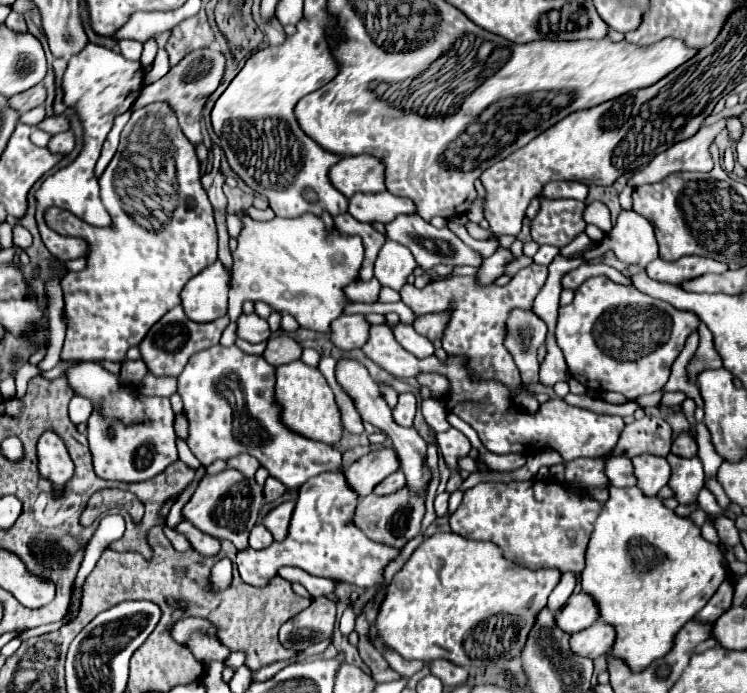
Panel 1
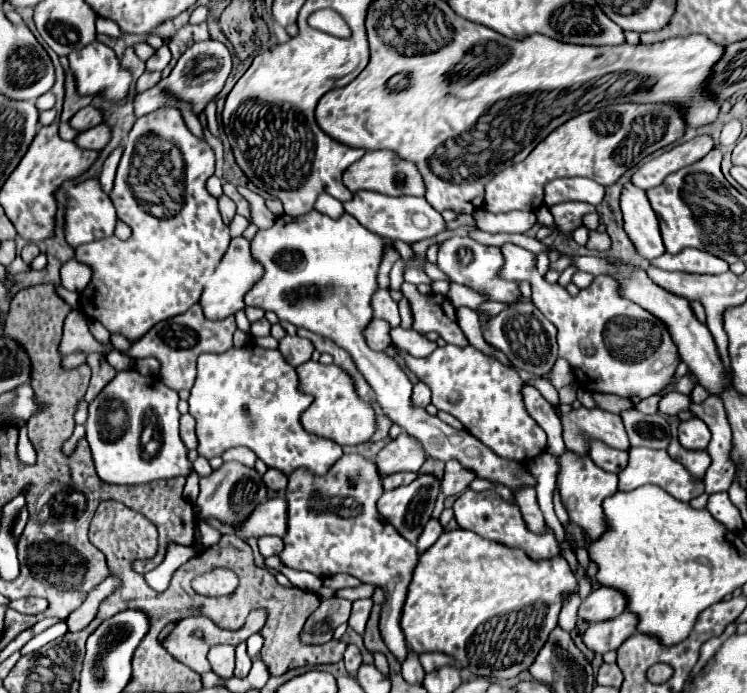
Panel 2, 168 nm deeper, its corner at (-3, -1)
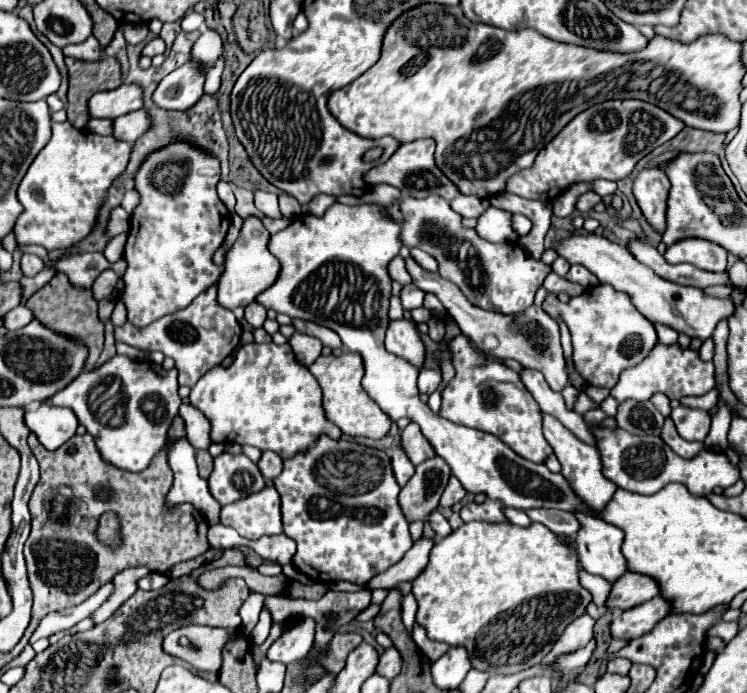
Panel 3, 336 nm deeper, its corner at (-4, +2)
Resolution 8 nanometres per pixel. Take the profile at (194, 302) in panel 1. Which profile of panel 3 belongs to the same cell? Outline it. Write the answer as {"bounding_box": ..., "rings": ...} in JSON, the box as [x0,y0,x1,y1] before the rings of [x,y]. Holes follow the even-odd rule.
{"bounding_box":[217,216,279,310],"rings":[[[249,216],[239,232],[237,242],[225,256],[225,264],[223,264],[225,270],[217,282],[217,304],[223,304],[223,308],[229,310],[235,310],[237,306],[245,308],[255,300],[257,294],[261,294],[277,280],[279,262],[275,260],[273,254],[269,254],[267,240],[269,240],[269,232],[263,228],[261,220]]]}

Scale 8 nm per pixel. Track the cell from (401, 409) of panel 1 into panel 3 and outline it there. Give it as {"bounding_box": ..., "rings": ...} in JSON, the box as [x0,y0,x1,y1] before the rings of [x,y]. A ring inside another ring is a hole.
{"bounding_box":[419,370,441,394],"rings":[[[421,370],[419,372],[419,392],[421,394],[433,394],[441,384],[441,372],[439,370]]]}

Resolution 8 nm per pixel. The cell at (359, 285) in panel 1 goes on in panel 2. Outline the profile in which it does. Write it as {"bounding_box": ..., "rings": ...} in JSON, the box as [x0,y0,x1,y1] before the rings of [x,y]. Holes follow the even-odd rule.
{"bounding_box":[372,289,400,327],"rings":[[[388,289],[376,291],[376,295],[372,297],[372,307],[374,307],[374,317],[388,321],[392,327],[400,325],[398,303],[390,297]]]}

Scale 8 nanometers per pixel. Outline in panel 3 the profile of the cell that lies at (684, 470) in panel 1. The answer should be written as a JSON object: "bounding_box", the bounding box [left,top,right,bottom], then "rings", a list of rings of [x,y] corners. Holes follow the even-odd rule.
{"bounding_box":[661,418,705,458],"rings":[[[665,418],[665,426],[663,426],[663,432],[661,432],[661,438],[681,458],[693,458],[701,450],[705,450],[703,442],[687,442],[687,440],[683,440],[679,436],[679,432],[677,432],[677,428],[675,428],[671,418]]]}

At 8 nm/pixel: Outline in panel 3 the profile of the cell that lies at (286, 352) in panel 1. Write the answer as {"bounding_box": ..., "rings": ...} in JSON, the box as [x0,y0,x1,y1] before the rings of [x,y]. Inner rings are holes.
{"bounding_box":[289,332,323,366],"rings":[[[295,332],[289,338],[289,344],[291,344],[291,348],[293,348],[295,356],[297,356],[297,362],[303,364],[303,366],[313,364],[319,358],[321,348],[323,348],[323,344],[317,338],[307,336],[307,334],[301,334],[301,332]]]}

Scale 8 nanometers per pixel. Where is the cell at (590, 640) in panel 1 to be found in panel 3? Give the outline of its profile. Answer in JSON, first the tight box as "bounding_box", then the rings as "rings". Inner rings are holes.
{"bounding_box":[609,596,669,640],"rings":[[[655,596],[653,600],[647,600],[641,606],[625,610],[619,618],[615,618],[609,624],[609,630],[613,638],[633,640],[651,632],[653,626],[667,614],[669,614],[669,604],[661,596]]]}

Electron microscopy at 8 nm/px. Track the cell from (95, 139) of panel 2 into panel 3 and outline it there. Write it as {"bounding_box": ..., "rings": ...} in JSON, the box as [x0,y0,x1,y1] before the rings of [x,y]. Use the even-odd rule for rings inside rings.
{"bounding_box":[113,110,149,142],"rings":[[[145,110],[129,112],[129,114],[119,116],[119,118],[113,120],[113,138],[125,140],[125,142],[133,142],[147,128],[149,128],[149,120],[147,120],[147,112]]]}

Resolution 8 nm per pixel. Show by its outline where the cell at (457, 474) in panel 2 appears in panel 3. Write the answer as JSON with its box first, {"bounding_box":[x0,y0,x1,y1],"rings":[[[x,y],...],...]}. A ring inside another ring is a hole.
{"bounding_box":[441,476,467,506],"rings":[[[451,476],[447,488],[441,496],[441,506],[453,506],[455,502],[461,502],[465,498],[465,494],[467,492],[465,492],[465,488],[461,488],[461,482],[455,476]]]}

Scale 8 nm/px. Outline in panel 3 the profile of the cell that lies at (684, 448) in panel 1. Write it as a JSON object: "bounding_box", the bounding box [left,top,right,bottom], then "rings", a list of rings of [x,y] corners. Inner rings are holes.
{"bounding_box":[671,408,711,442],"rings":[[[675,408],[671,412],[671,418],[677,426],[677,432],[685,438],[685,440],[699,440],[703,442],[705,436],[709,434],[709,424],[711,424],[711,416],[709,412],[703,410],[691,410],[691,408]]]}

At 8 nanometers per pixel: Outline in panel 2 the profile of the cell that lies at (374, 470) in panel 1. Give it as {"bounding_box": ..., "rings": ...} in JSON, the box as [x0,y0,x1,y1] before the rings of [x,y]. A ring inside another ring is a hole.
{"bounding_box":[376,433,426,475],"rings":[[[402,433],[400,437],[392,439],[378,455],[376,465],[380,467],[380,475],[390,475],[396,471],[418,471],[422,463],[426,461],[426,451],[420,447],[420,443],[408,435]]]}

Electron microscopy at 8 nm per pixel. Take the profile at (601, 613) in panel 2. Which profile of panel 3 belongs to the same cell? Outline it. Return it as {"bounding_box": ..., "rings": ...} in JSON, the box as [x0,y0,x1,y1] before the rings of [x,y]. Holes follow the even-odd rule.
{"bounding_box":[607,572,659,610],"rings":[[[627,572],[621,578],[613,582],[613,588],[607,598],[607,608],[619,608],[619,610],[629,610],[637,604],[643,604],[659,594],[657,582],[649,576]]]}

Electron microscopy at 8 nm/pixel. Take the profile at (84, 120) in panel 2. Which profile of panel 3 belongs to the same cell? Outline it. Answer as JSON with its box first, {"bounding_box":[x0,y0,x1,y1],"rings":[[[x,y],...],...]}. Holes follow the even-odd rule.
{"bounding_box":[89,84,141,120],"rings":[[[123,84],[115,90],[93,94],[89,100],[89,116],[113,120],[127,112],[139,110],[141,106],[141,88],[137,84]]]}

